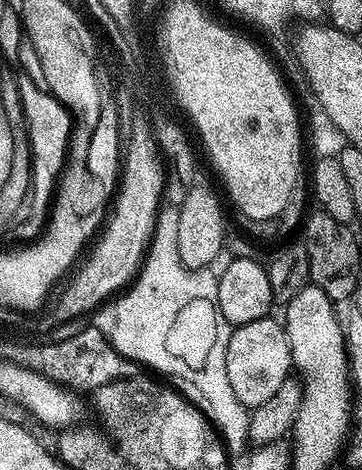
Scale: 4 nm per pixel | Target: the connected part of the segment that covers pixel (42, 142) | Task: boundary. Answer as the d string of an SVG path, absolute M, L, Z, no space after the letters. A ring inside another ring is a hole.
M40 86L37 91L24 91L18 97L18 104L24 110L23 126L28 129L28 140L32 146L32 213L31 222L43 224L46 219L46 205L54 198L56 185L68 158L68 139L72 136L72 117L63 105L47 89Z

